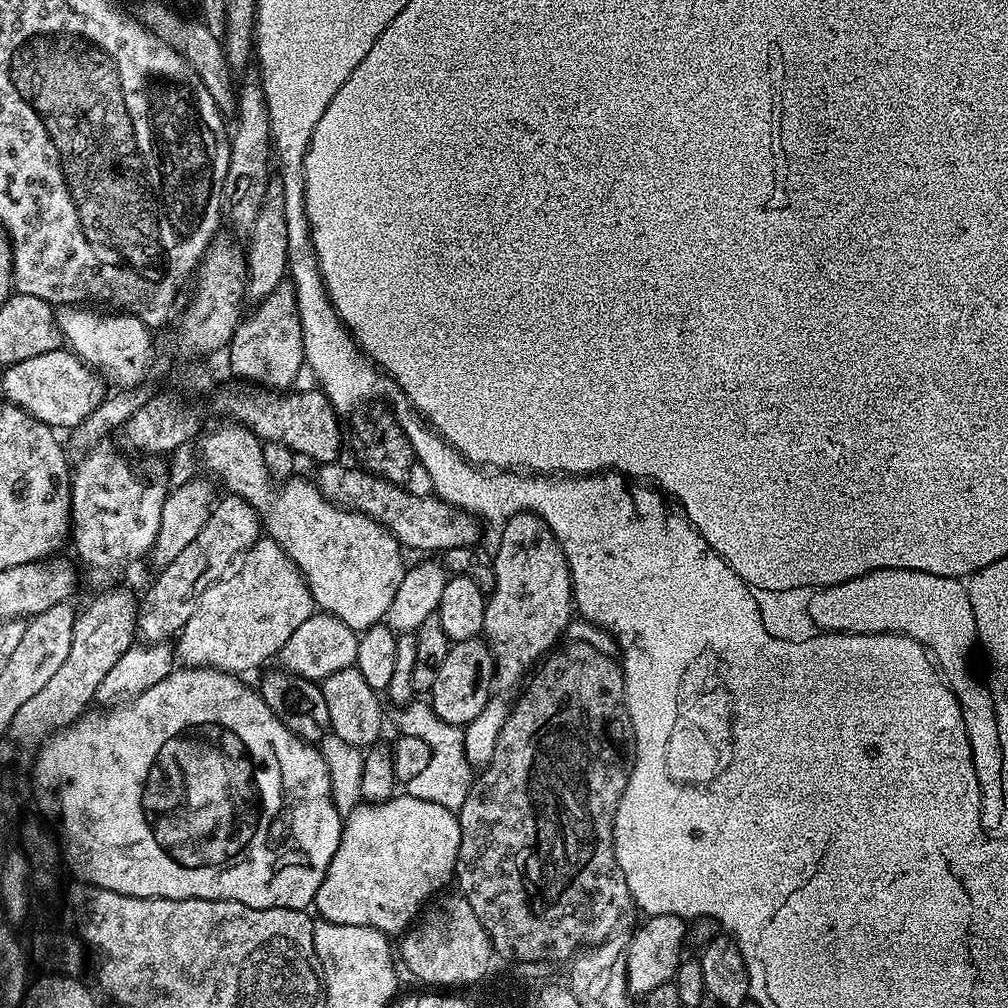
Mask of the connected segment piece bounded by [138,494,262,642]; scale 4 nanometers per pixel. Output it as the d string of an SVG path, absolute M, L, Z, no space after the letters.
M225 495L225 500L215 501L210 518L198 538L170 562L170 566L155 573L156 581L148 588L144 600L138 604L138 632L145 641L160 642L172 637L186 626L198 598L215 580L221 579L237 563L238 557L252 547L262 536L262 516L253 505L241 496Z

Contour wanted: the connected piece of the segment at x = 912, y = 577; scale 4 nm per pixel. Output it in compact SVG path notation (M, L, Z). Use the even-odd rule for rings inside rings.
M879 568L873 572L862 574L858 578L850 578L850 582L843 586L832 586L822 588L819 596L816 596L812 602L811 612L820 624L828 625L829 628L849 628L862 632L871 632L871 634L882 634L883 632L897 632L903 636L909 636L924 645L928 649L933 661L938 665L943 677L947 680L950 687L955 686L956 692L960 692L960 700L964 700L962 708L962 717L968 720L968 732L964 735L970 738L970 754L973 752L1000 752L1000 740L996 740L996 720L992 720L992 692L988 689L987 683L983 679L976 677L976 672L972 669L972 655L978 652L978 637L976 634L976 619L974 610L970 606L967 587L955 576L939 576L938 574L926 574L922 570L902 570L901 568Z

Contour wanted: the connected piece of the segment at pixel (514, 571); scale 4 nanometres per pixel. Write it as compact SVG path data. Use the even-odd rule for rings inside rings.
M519 512L504 521L499 532L500 545L492 556L494 586L486 596L483 631L494 657L497 693L519 685L533 665L557 647L556 639L574 617L572 575L546 521L533 512Z

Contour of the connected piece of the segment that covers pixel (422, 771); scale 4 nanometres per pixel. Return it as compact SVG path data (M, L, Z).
M414 698L405 704L398 714L397 731L406 737L422 738L432 749L430 759L424 761L414 774L414 778L406 781L407 795L422 798L426 802L438 802L438 806L459 810L462 802L466 802L466 794L474 779L473 769L464 756L464 728L461 725L442 722L434 714L431 703L422 698Z

